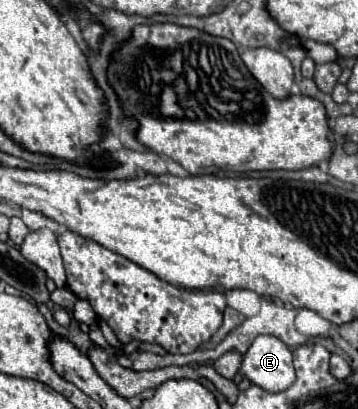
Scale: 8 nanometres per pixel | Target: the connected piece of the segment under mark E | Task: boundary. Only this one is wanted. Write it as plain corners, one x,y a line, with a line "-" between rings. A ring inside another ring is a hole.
259,336
243,356
241,374
267,392
279,392
295,382
291,348
275,336

